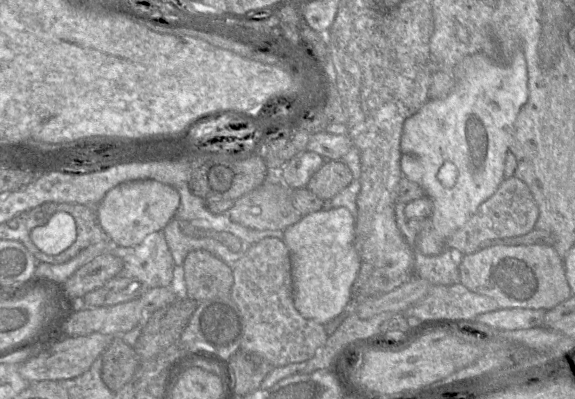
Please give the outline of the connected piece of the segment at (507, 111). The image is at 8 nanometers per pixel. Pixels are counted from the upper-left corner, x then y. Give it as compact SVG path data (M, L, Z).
M518 49L507 64L497 63L483 53L468 55L450 71L456 81L452 92L442 99L428 100L417 113L406 119L400 142L401 171L403 176L420 185L425 191L426 197L430 198L433 203L433 210L429 216L429 227L424 228L416 236L416 248L422 254L428 256L435 256L442 253L447 247L448 238L462 227L477 211L480 205L493 196L500 187L504 180L504 164L507 152L509 151L511 136L515 132L516 119L521 108L529 98L527 63L522 49Z

